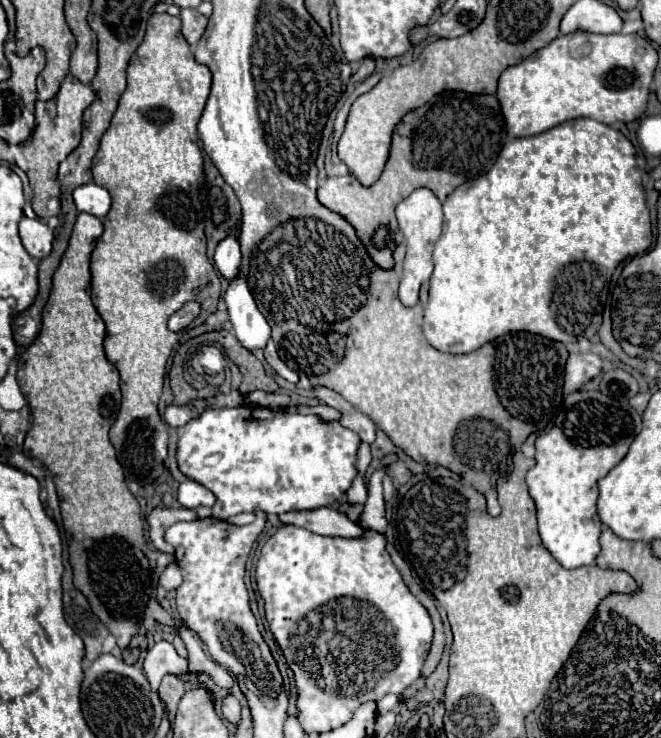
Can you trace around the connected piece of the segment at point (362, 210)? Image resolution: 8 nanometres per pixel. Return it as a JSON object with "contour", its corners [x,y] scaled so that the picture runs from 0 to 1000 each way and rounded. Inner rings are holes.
{"contour":[[[691,123],[667,126],[667,129],[658,129],[652,137],[646,137],[643,142],[619,150],[604,164],[604,169],[595,178],[585,224],[582,224],[579,237],[573,240],[570,248],[564,248],[561,253],[549,253],[543,248],[534,248],[531,237],[498,240],[492,245],[492,251],[483,253],[486,259],[480,256],[480,270],[486,267],[483,270],[486,278],[513,289],[525,302],[534,305],[534,310],[540,313],[540,321],[552,332],[555,343],[576,364],[592,364],[595,362],[595,335],[601,335],[607,327],[601,297],[595,294],[601,275],[634,253],[652,256],[664,272],[673,272],[676,264],[685,262],[703,245],[716,245],[719,240],[734,237],[746,226],[764,191],[767,191],[764,164],[761,164],[761,156],[758,156],[749,129],[710,129],[710,126],[691,126]]]}

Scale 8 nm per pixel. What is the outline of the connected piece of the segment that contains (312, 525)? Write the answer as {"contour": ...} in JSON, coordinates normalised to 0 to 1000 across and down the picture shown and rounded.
{"contour":[[[483,687],[483,690],[467,690],[467,692],[434,692],[422,698],[422,703],[425,709],[440,709],[483,725],[546,728],[549,722],[549,717],[534,706],[528,706],[528,717],[525,717],[525,701],[519,695],[510,698],[510,692],[501,687]]]}

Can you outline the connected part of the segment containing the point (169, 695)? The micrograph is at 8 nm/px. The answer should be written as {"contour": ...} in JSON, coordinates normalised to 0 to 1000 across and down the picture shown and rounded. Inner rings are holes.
{"contour":[[[250,915],[247,923],[244,923],[244,931],[241,931],[241,944],[244,950],[250,950],[253,955],[253,972],[256,977],[262,977],[265,972],[265,961],[268,961],[268,950],[274,947],[274,939],[277,939],[277,931],[298,931],[298,928],[307,928],[301,923],[277,923],[274,917],[265,917],[262,923],[262,915]]]}

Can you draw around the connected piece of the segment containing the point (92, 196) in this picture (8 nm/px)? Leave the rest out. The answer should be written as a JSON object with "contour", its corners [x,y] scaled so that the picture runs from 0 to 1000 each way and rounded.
{"contour":[[[132,248],[123,251],[110,259],[110,270],[120,286],[126,289],[141,289],[144,294],[159,294],[165,289],[168,280],[168,264],[159,253],[147,251],[147,248]]]}

